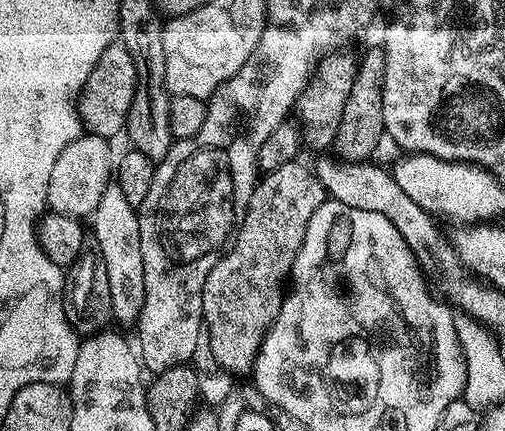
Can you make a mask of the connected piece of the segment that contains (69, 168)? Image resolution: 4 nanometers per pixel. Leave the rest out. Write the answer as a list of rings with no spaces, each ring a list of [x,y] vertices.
[[[81,133],[62,153],[58,153],[58,161],[54,161],[54,169],[50,172],[47,206],[52,211],[73,217],[91,216],[102,201],[102,193],[106,193],[110,180],[114,175],[114,155],[109,140],[100,135]]]

